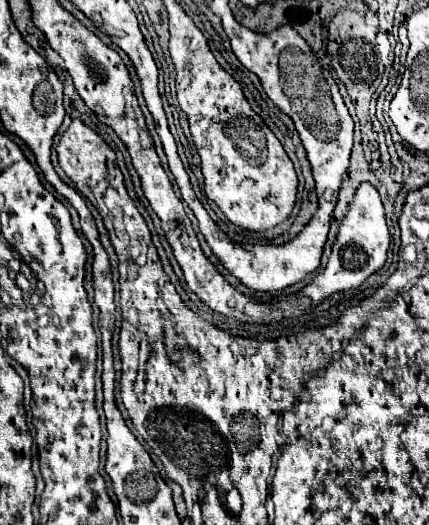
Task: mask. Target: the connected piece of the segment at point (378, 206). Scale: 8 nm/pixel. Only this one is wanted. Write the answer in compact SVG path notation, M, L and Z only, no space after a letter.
M361 183L361 187L357 189L357 195L355 195L353 203L349 205L349 211L339 227L339 235L333 245L329 263L323 271L323 277L315 277L315 281L321 283L323 299L331 297L337 291L357 289L369 275L373 275L377 269L381 269L387 261L389 243L391 243L391 235L389 235L389 227L385 221L381 197L371 183Z

